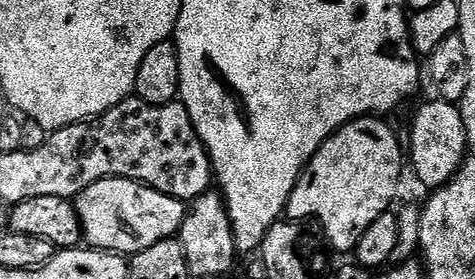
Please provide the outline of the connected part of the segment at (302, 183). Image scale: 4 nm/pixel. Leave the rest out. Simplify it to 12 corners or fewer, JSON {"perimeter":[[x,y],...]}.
{"perimeter":[[381,117],[313,154],[288,218],[356,252],[397,195],[403,148]]}

